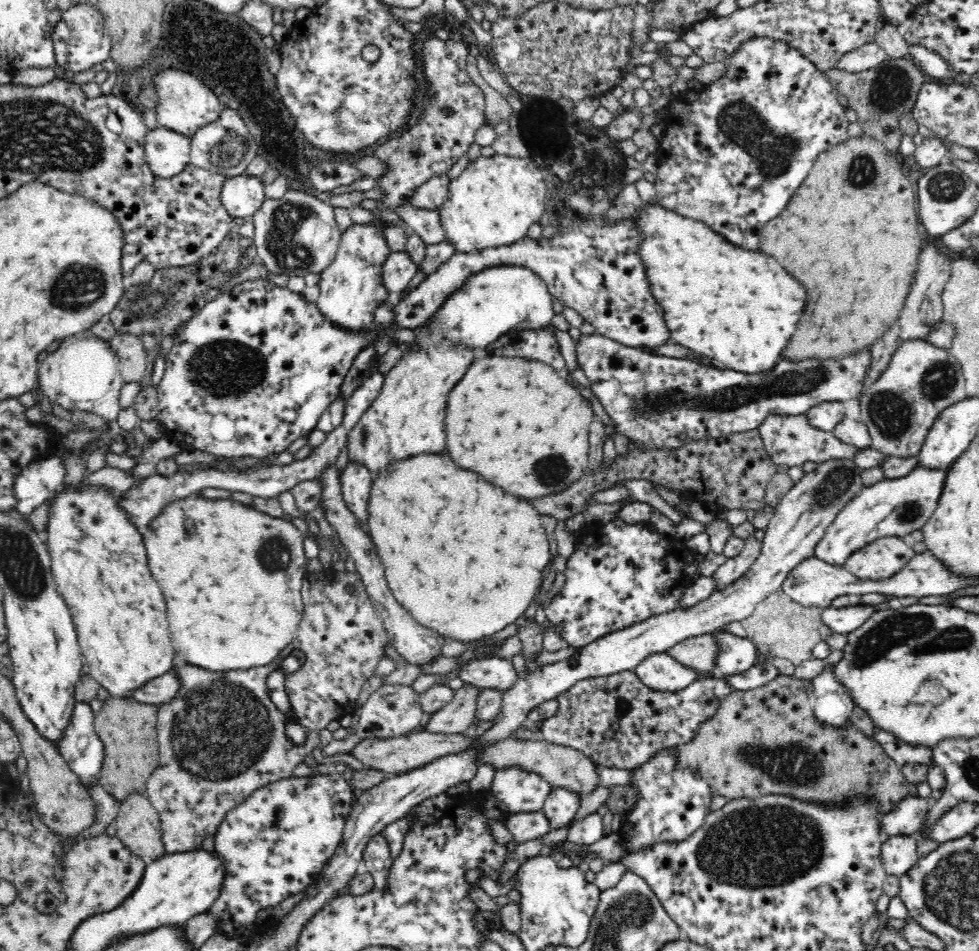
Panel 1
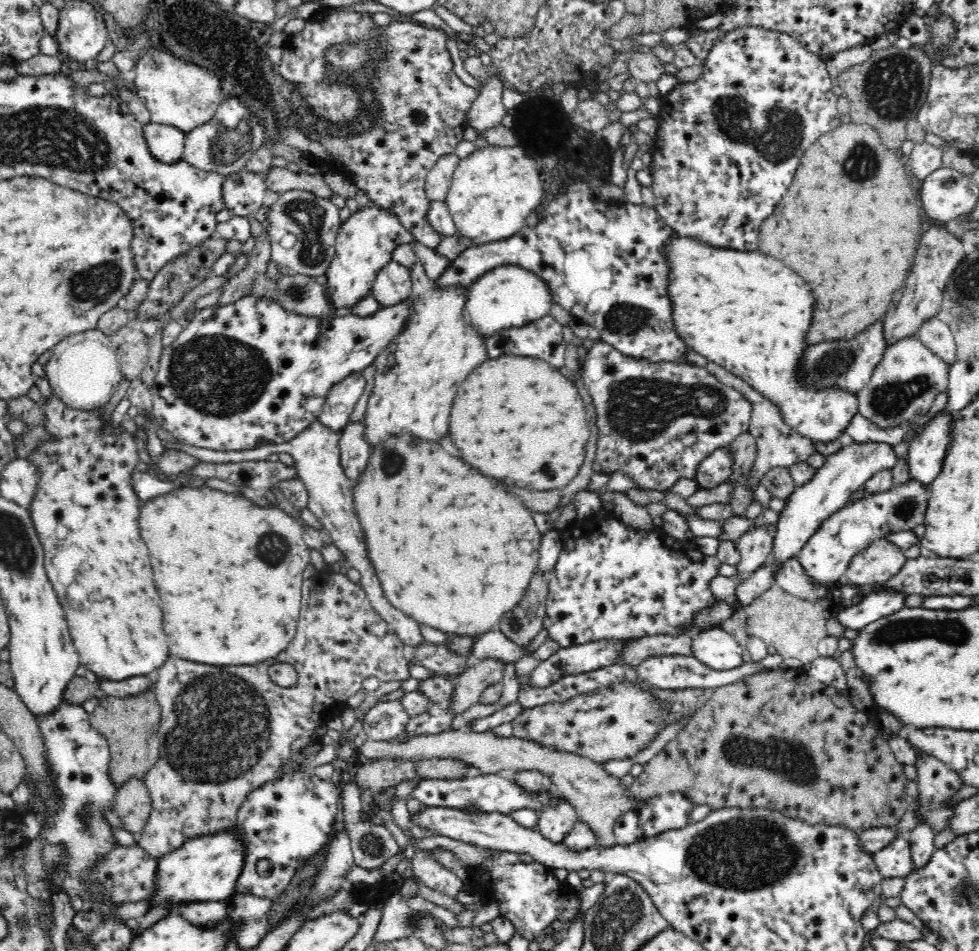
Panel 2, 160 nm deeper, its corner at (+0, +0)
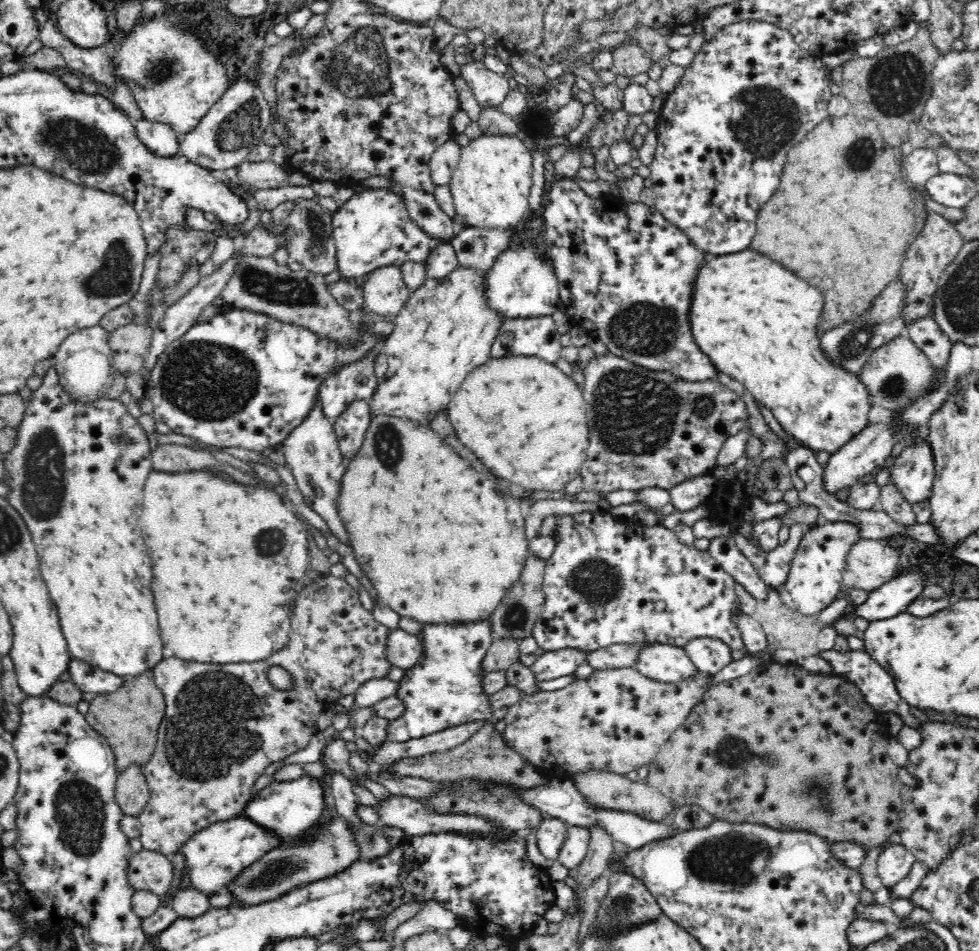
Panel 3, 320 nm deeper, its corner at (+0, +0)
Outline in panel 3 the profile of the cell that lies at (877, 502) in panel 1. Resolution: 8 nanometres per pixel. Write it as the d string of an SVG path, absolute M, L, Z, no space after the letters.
M846 521L813 526L802 537L792 560L786 582L778 588L780 601L802 615L818 615L826 606L837 600L842 585L842 568L846 566L848 550L858 542L856 525Z

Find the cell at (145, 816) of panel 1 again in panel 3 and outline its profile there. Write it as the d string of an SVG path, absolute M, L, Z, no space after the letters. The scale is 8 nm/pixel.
M132 764L118 774L115 798L126 815L138 817L150 796L150 788L142 773L142 766Z

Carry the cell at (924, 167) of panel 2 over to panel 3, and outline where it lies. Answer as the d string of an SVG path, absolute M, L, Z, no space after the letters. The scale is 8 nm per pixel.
M915 148L901 165L904 176L917 188L924 188L929 178L941 172L936 151L927 148Z

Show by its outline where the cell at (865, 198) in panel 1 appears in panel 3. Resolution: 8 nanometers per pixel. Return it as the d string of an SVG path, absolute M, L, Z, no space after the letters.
M851 112L844 116L828 115L820 124L814 126L798 144L794 144L788 150L786 164L784 164L782 174L780 174L780 184L778 184L774 194L762 204L762 208L756 214L756 232L749 246L753 251L762 252L762 254L770 256L772 260L778 260L780 264L786 264L786 268L790 268L796 276L802 276L804 280L812 280L812 282L822 284L822 286L816 286L816 288L822 290L824 300L826 300L824 312L822 312L822 318L820 318L820 326L818 326L818 330L822 330L822 332L826 332L830 328L836 328L836 326L840 326L840 324L844 324L844 322L848 322L848 320L852 320L856 316L860 317L862 312L866 312L872 306L872 300L886 288L886 284L890 284L892 280L898 278L900 264L904 260L904 252L912 244L910 240L916 238L914 214L912 214L914 202L912 202L912 196L910 196L912 192L908 192L908 186L904 184L906 177L903 173L901 161L894 155L892 146L884 142L884 137L880 135L879 128L874 128L874 134L872 132L856 132L852 128L852 124L858 124L858 122L860 122L860 117L853 115Z

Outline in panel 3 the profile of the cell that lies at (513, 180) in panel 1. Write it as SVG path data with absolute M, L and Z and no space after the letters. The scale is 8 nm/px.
M483 133L482 135L470 139L468 144L461 146L459 163L448 184L450 195L453 197L453 203L455 204L455 214L461 216L465 220L465 223L468 227L475 226L476 228L510 228L512 230L517 230L525 219L532 214L529 207L529 194L530 188L532 188L532 155L530 151L524 145L524 142L516 137L514 134L492 134L492 133Z

